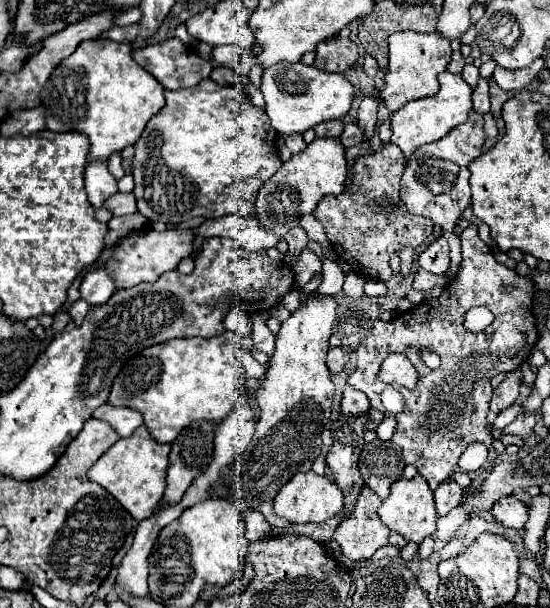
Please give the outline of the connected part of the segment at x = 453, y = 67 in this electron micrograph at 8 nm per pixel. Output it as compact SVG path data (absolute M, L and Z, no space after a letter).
M451 42L451 46L453 46L453 54L451 54L451 62L449 62L447 70L451 70L453 74L461 74L463 66L465 66L465 58L459 52L459 42Z

